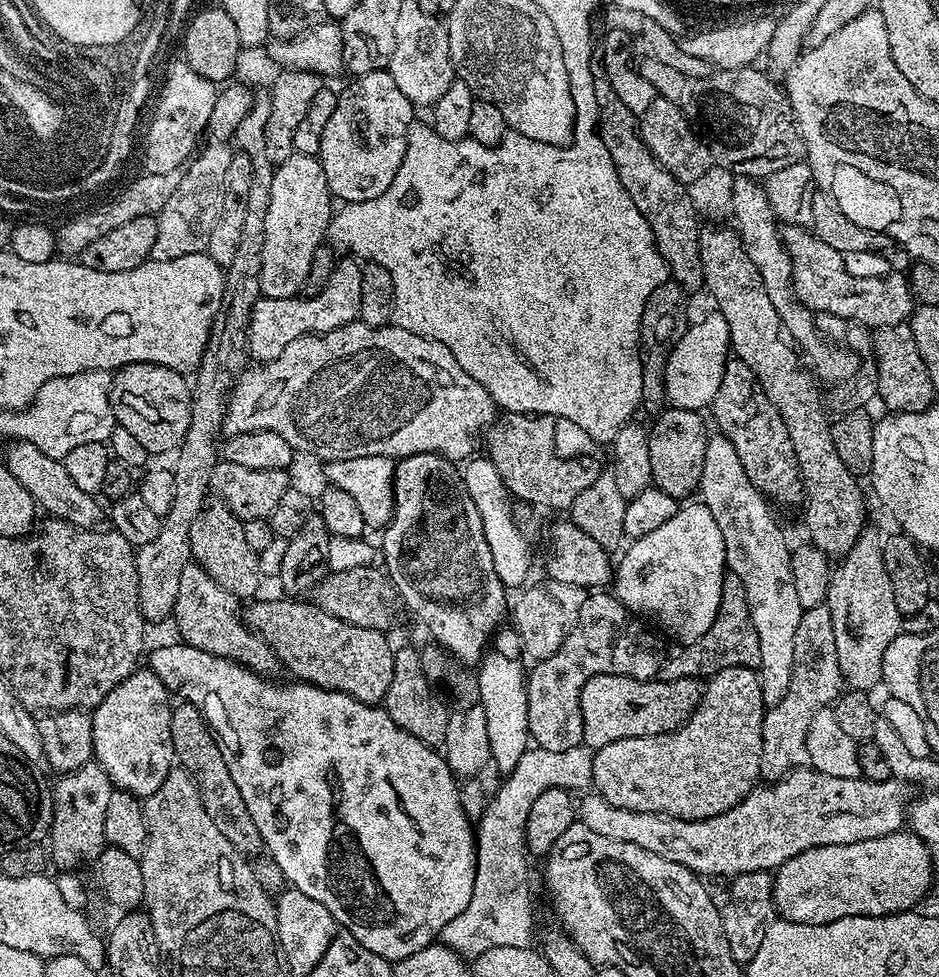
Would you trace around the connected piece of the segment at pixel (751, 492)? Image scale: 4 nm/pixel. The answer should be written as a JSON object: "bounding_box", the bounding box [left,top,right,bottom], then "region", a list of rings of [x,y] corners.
{"bounding_box":[698,434,805,705],"region":[[[721,434],[708,437],[698,496],[710,514],[714,514],[718,530],[722,530],[727,571],[742,578],[742,586],[746,586],[750,618],[754,622],[754,630],[758,630],[758,646],[762,649],[758,669],[762,698],[765,705],[777,704],[782,694],[786,694],[786,686],[790,686],[790,678],[794,674],[794,634],[805,610],[794,590],[790,570],[792,548],[768,509],[769,501],[753,486],[750,478],[746,478],[738,450],[734,450],[732,443]]]}

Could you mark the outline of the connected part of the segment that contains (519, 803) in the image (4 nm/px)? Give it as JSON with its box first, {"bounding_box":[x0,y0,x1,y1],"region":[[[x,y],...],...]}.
{"bounding_box":[438,746,593,958],"region":[[[535,746],[518,758],[518,766],[507,773],[497,792],[491,793],[486,810],[480,816],[476,833],[476,873],[474,874],[475,892],[472,895],[476,908],[458,914],[454,922],[446,922],[438,937],[439,943],[445,948],[460,953],[461,957],[474,958],[486,950],[494,950],[496,946],[518,946],[527,948],[532,941],[532,884],[528,881],[528,860],[530,853],[524,847],[524,827],[530,814],[530,806],[534,806],[534,798],[542,794],[542,790],[551,788],[592,788],[592,754],[593,749],[583,746],[574,750],[551,752]]]}

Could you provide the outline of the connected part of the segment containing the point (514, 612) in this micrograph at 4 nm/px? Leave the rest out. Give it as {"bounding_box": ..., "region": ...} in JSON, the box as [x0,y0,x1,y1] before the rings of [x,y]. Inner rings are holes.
{"bounding_box":[510,579,588,661],"region":[[[545,579],[544,584],[529,583],[510,608],[511,627],[520,635],[520,647],[529,661],[545,660],[553,656],[566,642],[566,634],[574,630],[574,622],[578,622],[578,610],[582,610],[582,602],[586,602],[588,592],[578,586],[566,586],[566,582],[554,582]]]}

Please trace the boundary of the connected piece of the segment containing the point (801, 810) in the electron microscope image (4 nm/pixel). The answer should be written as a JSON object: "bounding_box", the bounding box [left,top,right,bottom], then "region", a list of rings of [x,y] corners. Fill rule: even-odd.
{"bounding_box":[578,766,910,878],"region":[[[805,766],[787,772],[782,779],[764,787],[768,788],[753,788],[749,796],[742,798],[738,806],[726,810],[726,814],[718,814],[705,820],[683,820],[657,812],[622,810],[618,806],[610,806],[606,798],[588,794],[584,801],[579,801],[578,820],[579,823],[590,826],[590,830],[597,834],[603,834],[605,838],[614,838],[618,842],[634,842],[634,846],[642,846],[642,850],[650,850],[650,854],[670,858],[670,862],[686,866],[701,878],[731,878],[747,872],[772,872],[781,868],[790,858],[802,854],[802,850],[818,846],[853,844],[889,836],[905,827],[910,811],[909,785],[895,778],[882,782],[870,782],[863,778],[830,778],[830,774],[822,774],[817,768]]]}

